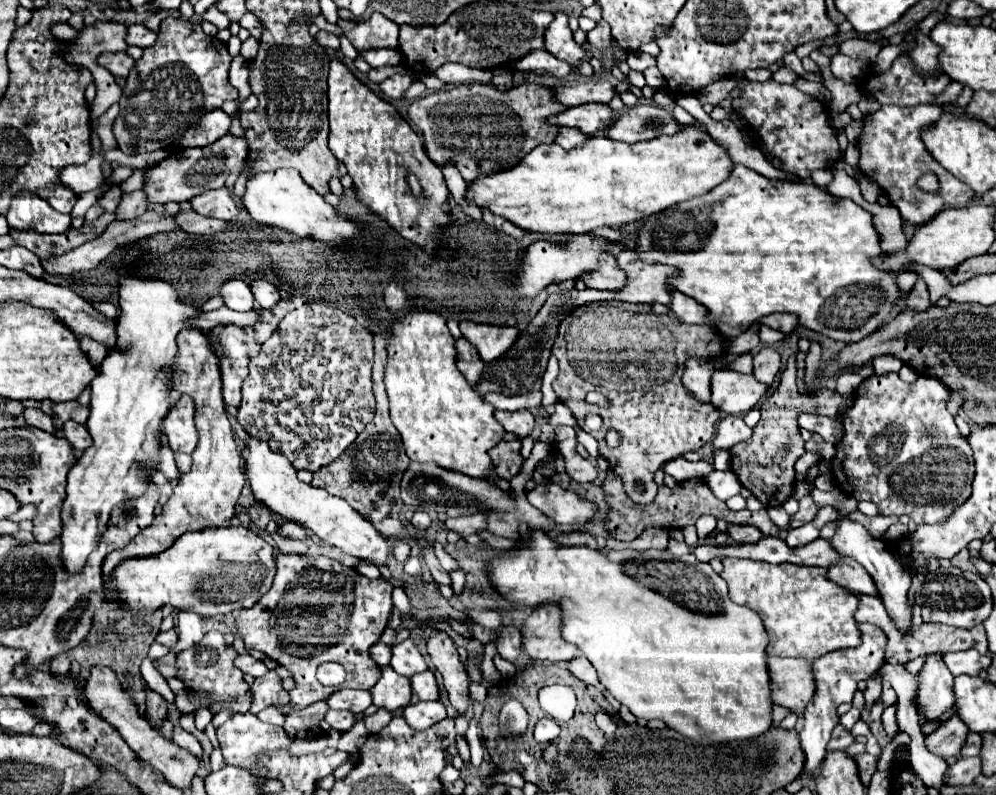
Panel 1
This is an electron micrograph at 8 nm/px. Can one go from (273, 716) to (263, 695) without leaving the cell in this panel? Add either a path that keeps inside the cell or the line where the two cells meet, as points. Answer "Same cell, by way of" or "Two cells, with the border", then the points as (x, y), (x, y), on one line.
Two cells, with the border (257, 715), (265, 708), (269, 708), (271, 706), (279, 708)

